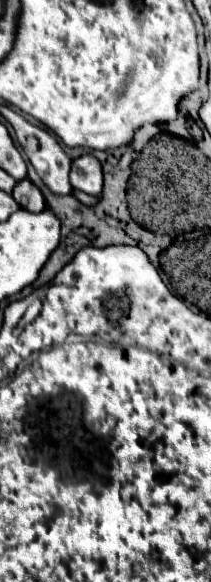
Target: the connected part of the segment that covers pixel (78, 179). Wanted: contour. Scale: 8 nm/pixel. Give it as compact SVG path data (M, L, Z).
M84 155L72 163L70 185L76 191L98 197L102 193L102 167L92 155Z

